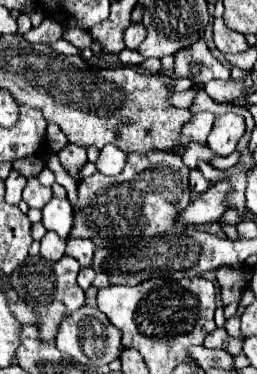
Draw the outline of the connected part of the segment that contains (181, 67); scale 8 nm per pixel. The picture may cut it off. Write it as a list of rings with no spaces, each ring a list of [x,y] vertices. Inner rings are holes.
[[[200,38],[192,46],[178,50],[174,54],[174,74],[178,78],[188,78],[194,84],[206,84],[208,80],[228,80],[230,68],[226,68],[222,62],[218,62],[208,46],[206,40]]]

